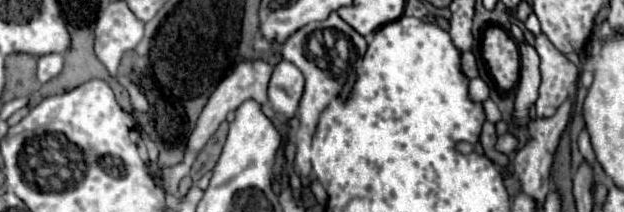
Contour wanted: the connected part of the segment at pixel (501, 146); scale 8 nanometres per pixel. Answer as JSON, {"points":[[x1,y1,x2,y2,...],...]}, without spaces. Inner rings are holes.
{"points":[[503,134,503,136,499,136,499,140,497,140,497,150,499,152,503,152,503,154,511,154,511,152,515,152,517,150,517,144,519,144,519,140,517,140,517,136,515,134]]}

